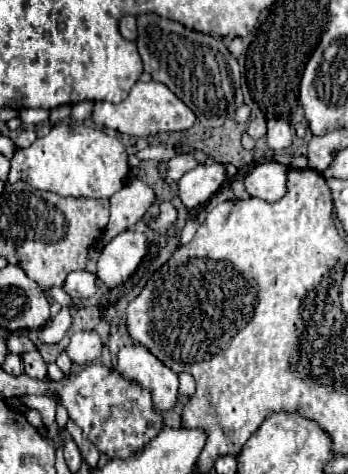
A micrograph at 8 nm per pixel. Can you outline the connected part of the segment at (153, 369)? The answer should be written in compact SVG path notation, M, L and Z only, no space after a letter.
M123 347L119 351L119 371L125 379L135 381L143 389L151 389L151 399L157 411L165 413L177 403L179 377L155 355L145 351L145 347Z

